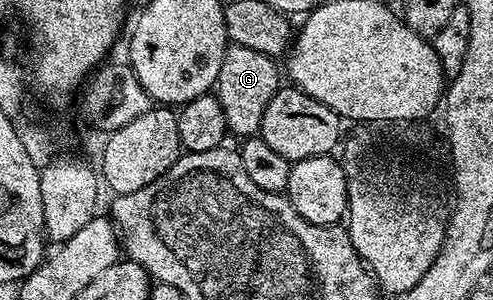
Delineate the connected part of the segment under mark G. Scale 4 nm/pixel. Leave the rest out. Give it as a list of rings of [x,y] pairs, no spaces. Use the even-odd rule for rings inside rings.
[[[232,44],[225,47],[215,93],[223,108],[225,125],[230,135],[253,136],[260,131],[267,104],[271,104],[271,96],[275,96],[283,82],[283,78],[277,75],[277,65],[274,59],[263,56],[263,52]]]

